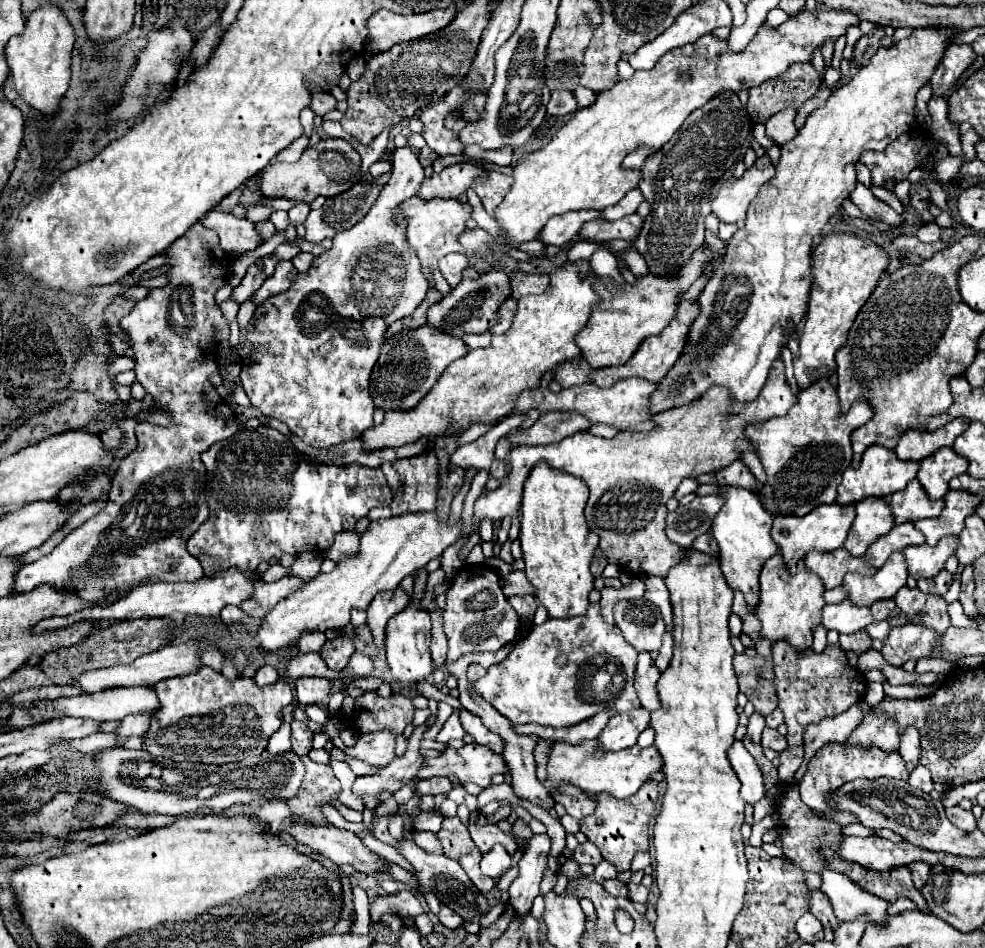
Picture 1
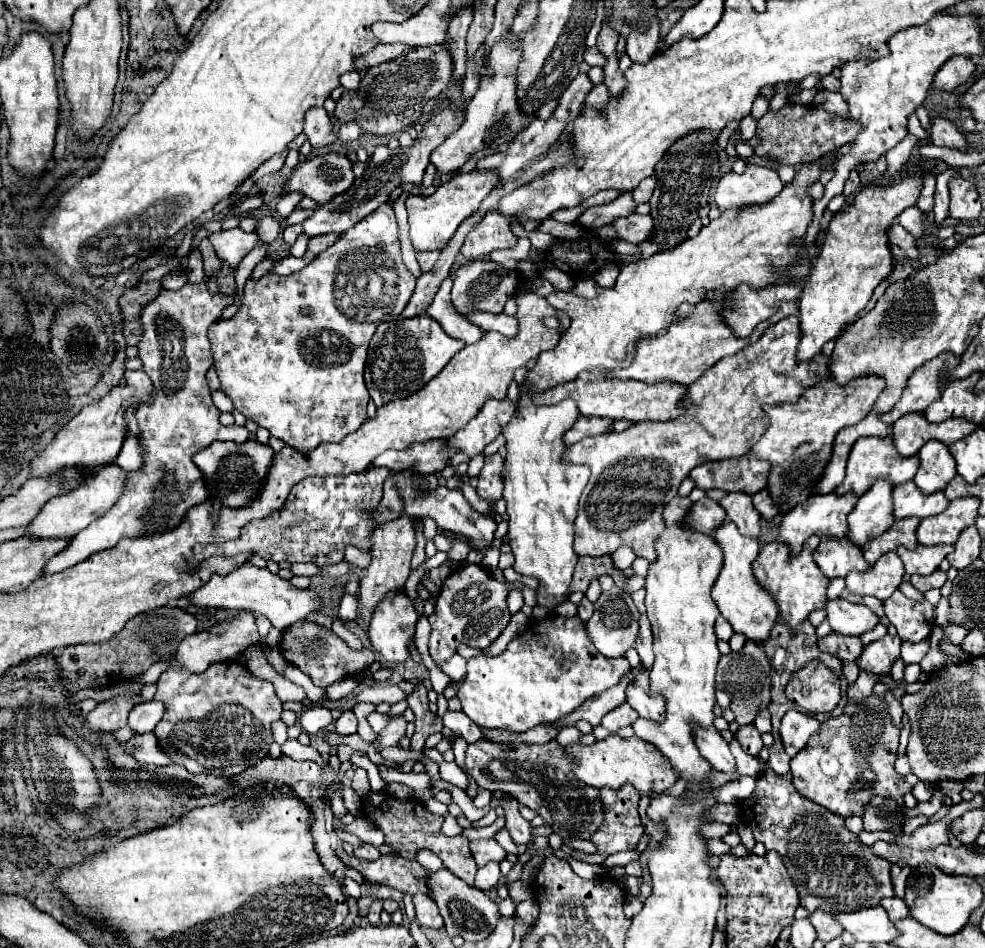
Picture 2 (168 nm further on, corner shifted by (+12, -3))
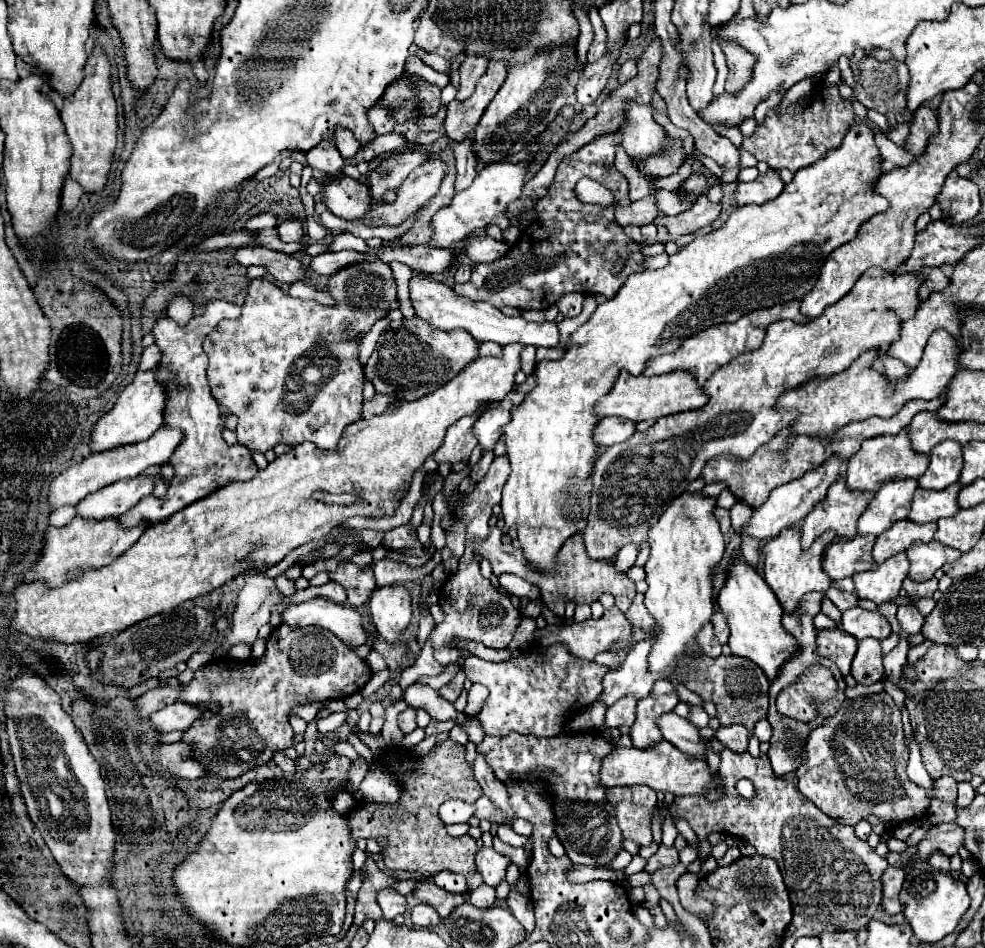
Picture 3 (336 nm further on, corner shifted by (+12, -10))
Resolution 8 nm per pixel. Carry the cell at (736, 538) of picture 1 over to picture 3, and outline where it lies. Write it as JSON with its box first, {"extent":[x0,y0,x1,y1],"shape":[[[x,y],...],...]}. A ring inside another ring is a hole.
{"extent":[718,556,796,680],"shape":[[[742,556],[730,562],[728,576],[718,594],[718,608],[726,616],[730,628],[728,646],[732,648],[732,654],[750,658],[772,680],[778,674],[780,666],[786,662],[786,658],[796,652],[796,642],[780,624],[784,610],[780,610],[778,598],[772,594],[770,586],[764,582],[758,570],[750,566]]]}

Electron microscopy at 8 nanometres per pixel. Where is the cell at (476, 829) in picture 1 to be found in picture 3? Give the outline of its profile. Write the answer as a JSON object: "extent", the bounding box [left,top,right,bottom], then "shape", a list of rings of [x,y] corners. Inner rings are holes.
{"extent":[476,846,510,886],"shape":[[[482,846],[476,854],[478,872],[482,874],[484,882],[488,882],[490,886],[498,886],[502,882],[502,878],[506,876],[508,864],[510,864],[510,858],[498,854],[494,848],[488,848],[488,846]]]}

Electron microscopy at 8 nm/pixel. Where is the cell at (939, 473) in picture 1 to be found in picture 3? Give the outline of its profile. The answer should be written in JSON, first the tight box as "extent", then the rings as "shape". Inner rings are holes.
{"extent":[918,440,962,490],"shape":[[[946,440],[930,452],[930,466],[918,478],[918,486],[926,490],[944,490],[950,484],[958,482],[960,476],[960,450],[962,446]]]}

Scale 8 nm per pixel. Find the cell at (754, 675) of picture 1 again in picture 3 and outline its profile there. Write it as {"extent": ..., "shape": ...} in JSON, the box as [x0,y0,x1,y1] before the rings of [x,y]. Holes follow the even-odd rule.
{"extent":[688,656,770,732],"shape":[[[704,656],[700,660],[700,672],[696,672],[692,678],[688,678],[688,688],[702,696],[706,702],[714,702],[718,708],[718,720],[722,726],[730,724],[744,724],[750,732],[754,730],[756,720],[766,718],[768,712],[768,686],[770,680],[766,678],[764,670],[750,662],[748,658],[742,656],[718,656],[718,658],[708,658]]]}

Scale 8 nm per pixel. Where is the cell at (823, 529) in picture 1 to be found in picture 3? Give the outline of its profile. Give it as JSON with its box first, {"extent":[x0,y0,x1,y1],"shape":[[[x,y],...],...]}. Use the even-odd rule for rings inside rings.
{"extent":[800,478,874,550],"shape":[[[844,478],[834,482],[824,502],[818,502],[818,506],[814,506],[814,510],[804,518],[800,526],[802,548],[808,550],[812,542],[826,530],[834,530],[846,540],[854,538],[856,520],[872,498],[874,494],[852,494],[852,490],[844,490]]]}

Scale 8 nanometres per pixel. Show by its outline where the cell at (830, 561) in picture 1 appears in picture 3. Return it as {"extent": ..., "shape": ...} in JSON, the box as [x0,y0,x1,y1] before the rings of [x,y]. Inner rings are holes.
{"extent":[822,536,876,580],"shape":[[[856,536],[852,540],[836,538],[824,552],[822,568],[830,576],[830,580],[840,580],[846,576],[854,576],[856,572],[866,572],[876,568],[872,562],[872,546],[874,536]]]}

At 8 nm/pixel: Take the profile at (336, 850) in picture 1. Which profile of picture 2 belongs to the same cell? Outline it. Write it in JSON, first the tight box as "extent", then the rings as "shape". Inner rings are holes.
{"extent":[338,851,430,893],"shape":[[[338,851],[338,857],[346,867],[360,871],[372,883],[382,883],[394,887],[402,893],[430,893],[428,891],[428,871],[418,861],[406,861],[400,855],[384,855],[376,861],[360,861],[350,857],[346,851]]]}

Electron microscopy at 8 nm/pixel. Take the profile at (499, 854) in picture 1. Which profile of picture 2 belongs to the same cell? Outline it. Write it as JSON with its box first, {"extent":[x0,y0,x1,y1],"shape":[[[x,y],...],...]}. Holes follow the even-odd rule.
{"extent":[474,863,502,891],"shape":[[[488,863],[488,865],[484,865],[484,867],[478,869],[474,887],[476,887],[476,889],[482,889],[482,891],[496,889],[500,877],[502,877],[502,875],[500,875],[500,867],[498,867],[498,863]]]}

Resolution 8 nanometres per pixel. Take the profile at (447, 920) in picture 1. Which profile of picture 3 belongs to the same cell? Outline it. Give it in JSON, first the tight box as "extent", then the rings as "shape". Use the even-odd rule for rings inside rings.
{"extent":[412,904,440,928],"shape":[[[416,904],[412,908],[412,922],[418,928],[430,928],[430,926],[436,926],[440,922],[440,916],[436,914],[436,910],[432,910],[432,906]]]}

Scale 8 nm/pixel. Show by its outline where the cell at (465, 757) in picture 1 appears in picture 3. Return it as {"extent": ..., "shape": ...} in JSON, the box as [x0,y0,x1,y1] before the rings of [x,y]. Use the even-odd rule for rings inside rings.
{"extent":[478,730,620,866],"shape":[[[600,730],[578,732],[578,734],[558,734],[556,738],[532,738],[510,734],[508,738],[484,738],[478,744],[478,754],[482,754],[488,766],[494,770],[500,782],[508,784],[544,784],[550,794],[550,804],[556,822],[556,836],[566,848],[566,856],[574,864],[604,866],[620,850],[620,828],[612,806],[604,798],[604,788],[600,786],[600,758],[612,750]]]}

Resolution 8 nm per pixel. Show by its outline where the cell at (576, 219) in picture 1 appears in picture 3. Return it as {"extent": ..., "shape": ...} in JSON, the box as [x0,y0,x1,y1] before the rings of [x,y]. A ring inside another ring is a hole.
{"extent":[616,196,656,228],"shape":[[[650,196],[638,200],[638,202],[630,202],[628,206],[622,206],[620,210],[616,210],[616,224],[620,224],[622,228],[628,224],[636,224],[636,226],[644,226],[650,224],[656,218],[656,204]]]}

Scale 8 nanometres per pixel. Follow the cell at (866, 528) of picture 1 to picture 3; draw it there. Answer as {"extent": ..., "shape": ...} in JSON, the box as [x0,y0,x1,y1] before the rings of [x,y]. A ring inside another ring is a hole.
{"extent":[858,482,918,536],"shape":[[[886,482],[868,504],[864,514],[858,518],[858,534],[874,534],[880,536],[894,522],[904,520],[908,516],[908,506],[912,502],[912,494],[918,488],[918,482]]]}

